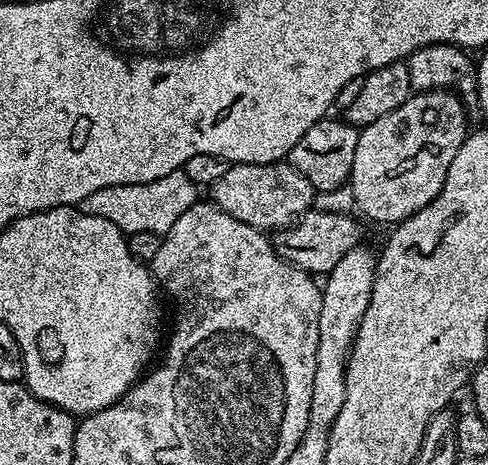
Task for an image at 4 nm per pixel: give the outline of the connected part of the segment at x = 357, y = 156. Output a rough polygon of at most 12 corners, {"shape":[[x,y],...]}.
{"shape":[[450,91],[362,125],[356,209],[394,226],[437,198],[469,135]]}

